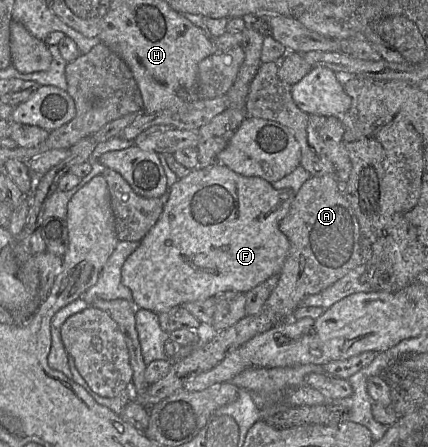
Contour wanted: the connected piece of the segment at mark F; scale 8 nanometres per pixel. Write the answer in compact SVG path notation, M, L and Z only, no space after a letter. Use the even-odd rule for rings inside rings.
M217 162L205 168L191 170L188 176L179 179L169 188L169 199L164 204L163 212L158 221L140 241L139 247L126 259L122 266L121 281L131 290L135 308L143 308L158 314L187 302L202 301L215 297L226 291L236 291L245 294L268 278L279 275L290 248L288 238L279 229L279 223L287 215L295 195L291 189L276 190L271 183L262 178L246 177L237 174Z

